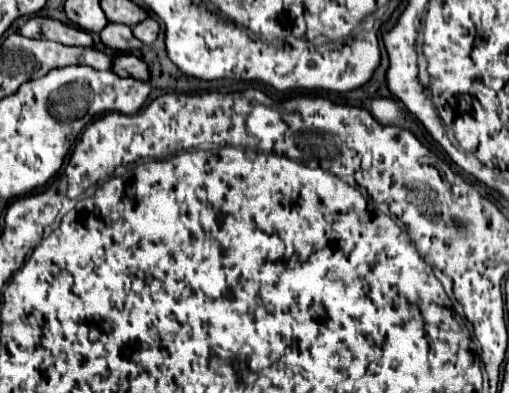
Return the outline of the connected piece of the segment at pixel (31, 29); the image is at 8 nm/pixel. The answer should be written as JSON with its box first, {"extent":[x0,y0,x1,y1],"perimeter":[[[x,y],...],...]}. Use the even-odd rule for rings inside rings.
{"extent":[18,16,92,48],"perimeter":[[[44,16],[28,18],[22,26],[18,26],[18,34],[26,38],[36,38],[36,40],[52,40],[68,46],[92,48],[90,34],[86,34],[76,26],[68,26],[68,24],[62,24],[60,20],[52,20]]]}

